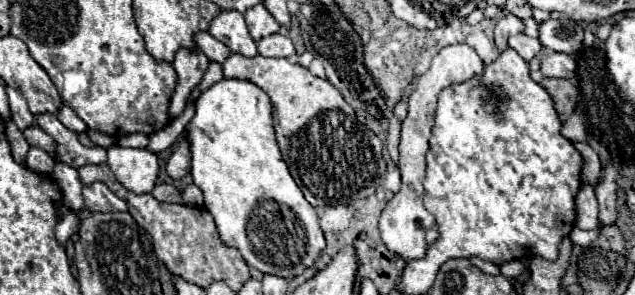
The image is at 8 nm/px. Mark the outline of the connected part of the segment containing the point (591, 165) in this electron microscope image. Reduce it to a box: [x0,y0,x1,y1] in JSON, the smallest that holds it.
[574,143,602,186]

